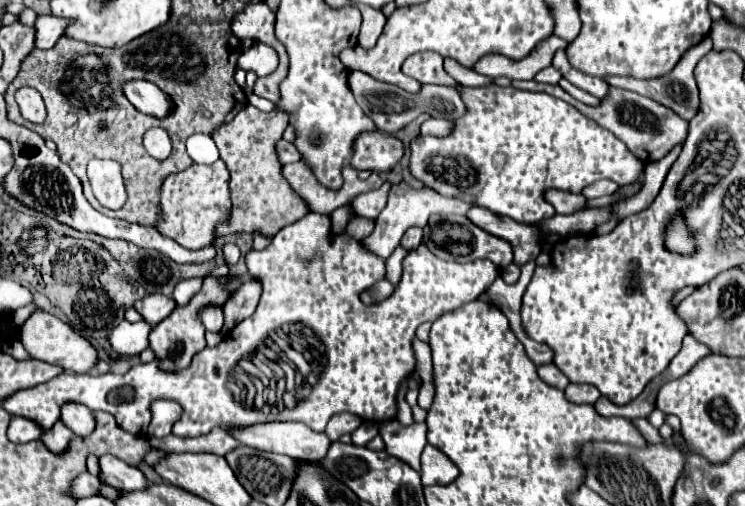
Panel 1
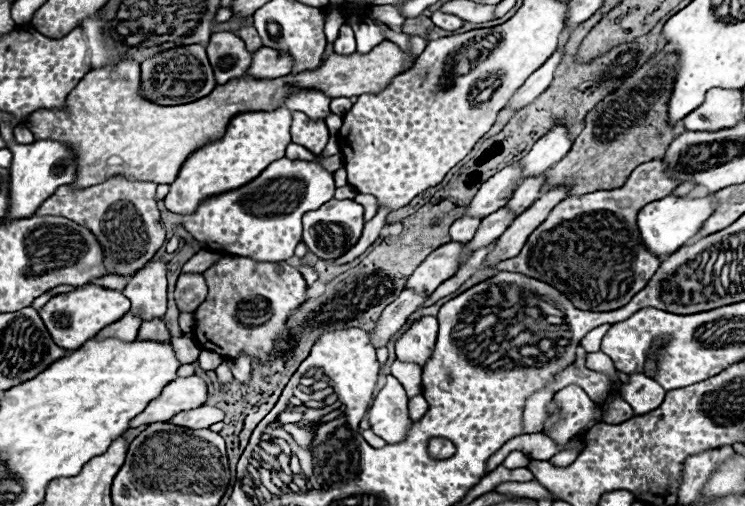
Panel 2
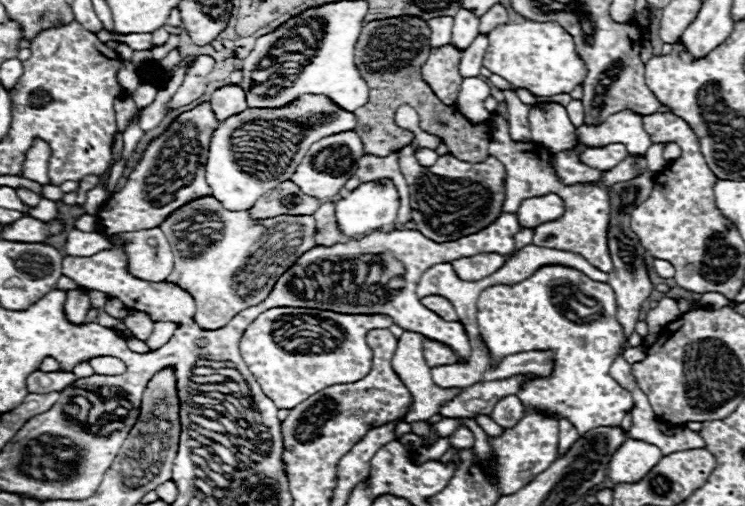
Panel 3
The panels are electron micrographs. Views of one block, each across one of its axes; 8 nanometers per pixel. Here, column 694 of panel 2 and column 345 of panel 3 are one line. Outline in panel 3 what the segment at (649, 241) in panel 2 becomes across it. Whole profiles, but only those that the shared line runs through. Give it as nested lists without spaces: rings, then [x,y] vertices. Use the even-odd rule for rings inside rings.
[[[378,180],[378,184],[360,184],[356,190],[350,192],[350,196],[336,202],[336,222],[346,236],[362,238],[372,230],[380,230],[382,226],[392,224],[398,216],[398,208],[400,196],[390,180]]]

